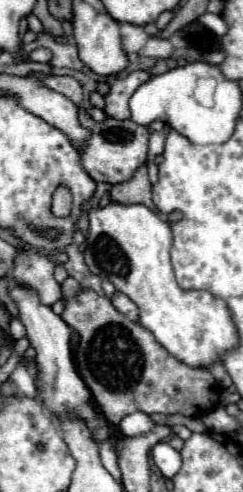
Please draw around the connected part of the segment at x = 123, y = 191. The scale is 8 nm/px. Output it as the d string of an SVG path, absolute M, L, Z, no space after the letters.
M146 166L138 168L136 174L128 182L120 182L120 184L112 186L110 200L118 202L118 204L144 204L144 206L154 210L152 184L148 180Z

